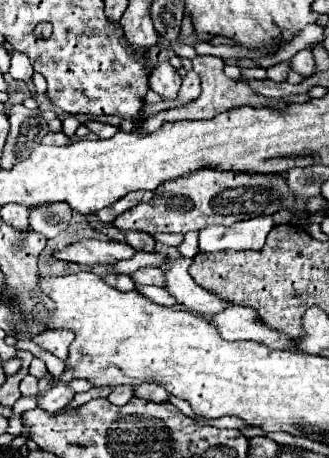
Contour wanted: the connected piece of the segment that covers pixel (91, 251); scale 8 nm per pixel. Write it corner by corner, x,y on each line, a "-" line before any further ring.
82,240
66,246
64,250
54,252
52,256
56,260
64,262
76,262
76,264
114,264
126,258
134,256
134,248
128,244
118,244
118,242
102,242
102,240

